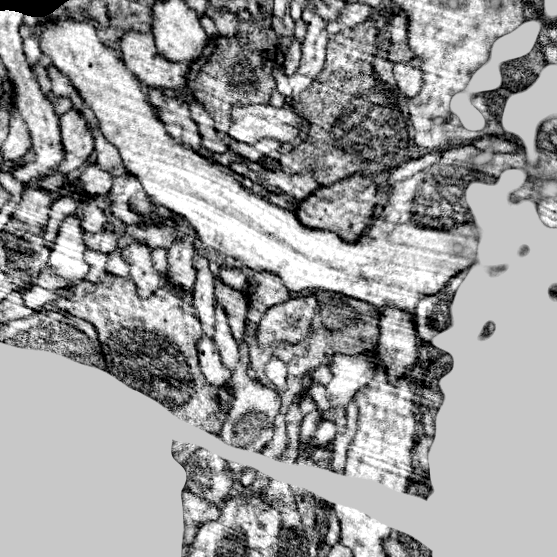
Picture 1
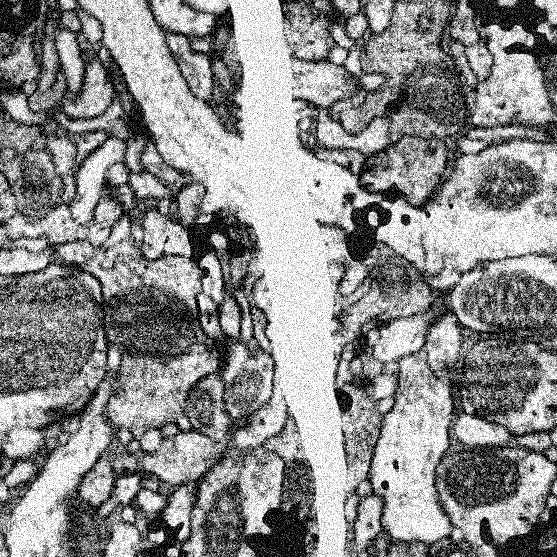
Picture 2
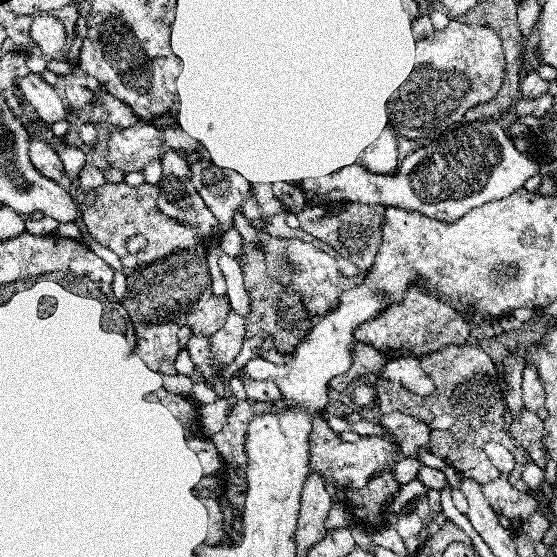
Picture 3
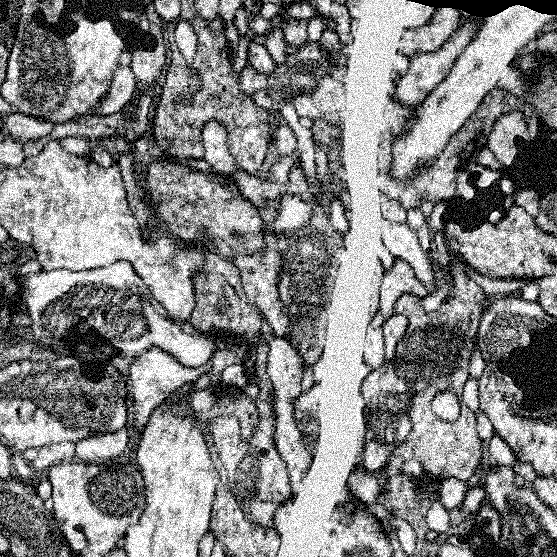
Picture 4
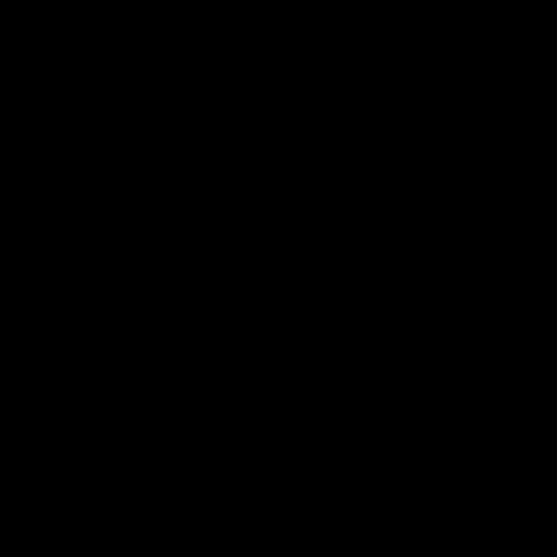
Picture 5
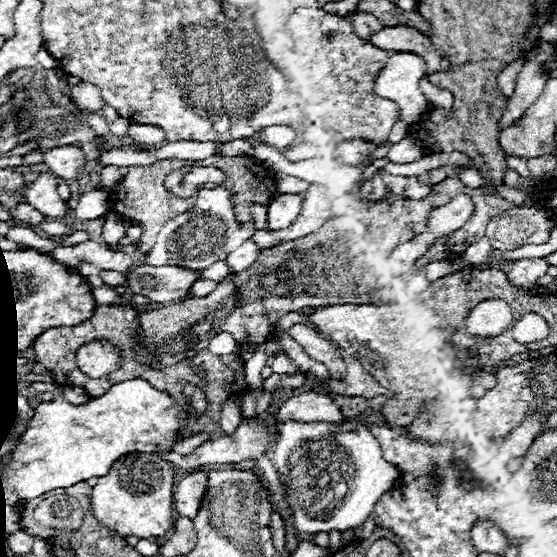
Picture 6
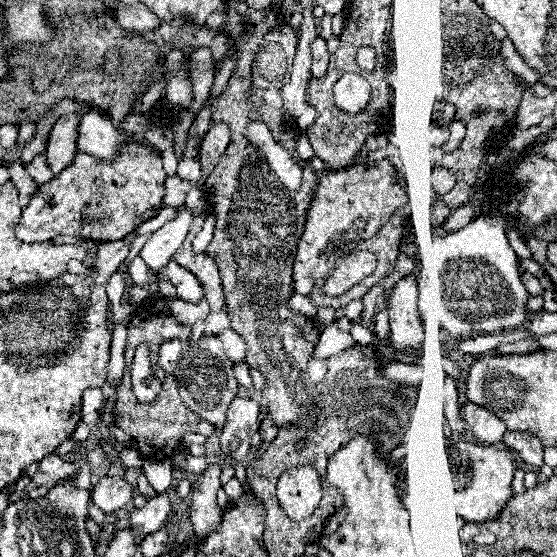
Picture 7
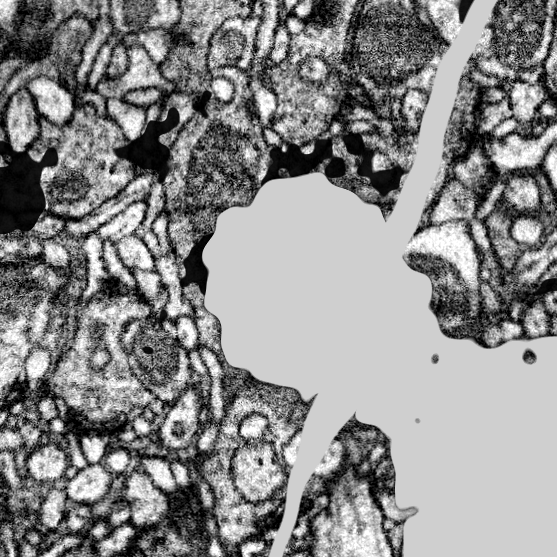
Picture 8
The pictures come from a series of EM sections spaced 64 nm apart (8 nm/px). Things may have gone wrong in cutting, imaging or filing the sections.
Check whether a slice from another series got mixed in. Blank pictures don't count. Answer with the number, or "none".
none

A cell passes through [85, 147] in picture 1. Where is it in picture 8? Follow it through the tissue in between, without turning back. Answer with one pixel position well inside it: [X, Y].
[20, 123]

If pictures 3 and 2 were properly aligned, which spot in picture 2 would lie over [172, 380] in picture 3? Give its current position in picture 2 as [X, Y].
[120, 233]

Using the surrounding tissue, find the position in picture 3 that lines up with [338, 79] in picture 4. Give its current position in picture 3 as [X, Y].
[346, 494]

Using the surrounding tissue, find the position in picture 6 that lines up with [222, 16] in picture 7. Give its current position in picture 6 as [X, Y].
[547, 169]

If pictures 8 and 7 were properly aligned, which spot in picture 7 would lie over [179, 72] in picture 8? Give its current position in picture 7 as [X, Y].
[221, 94]

